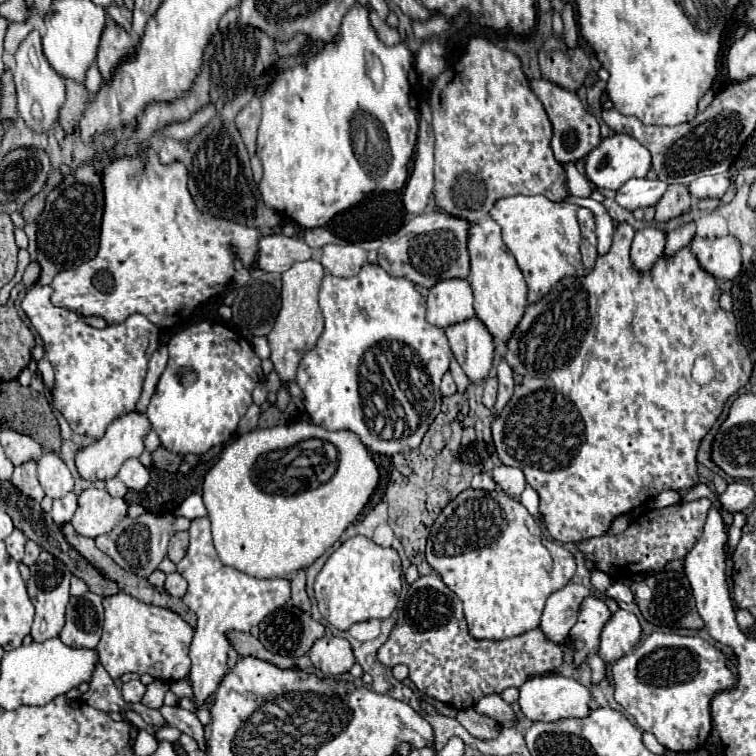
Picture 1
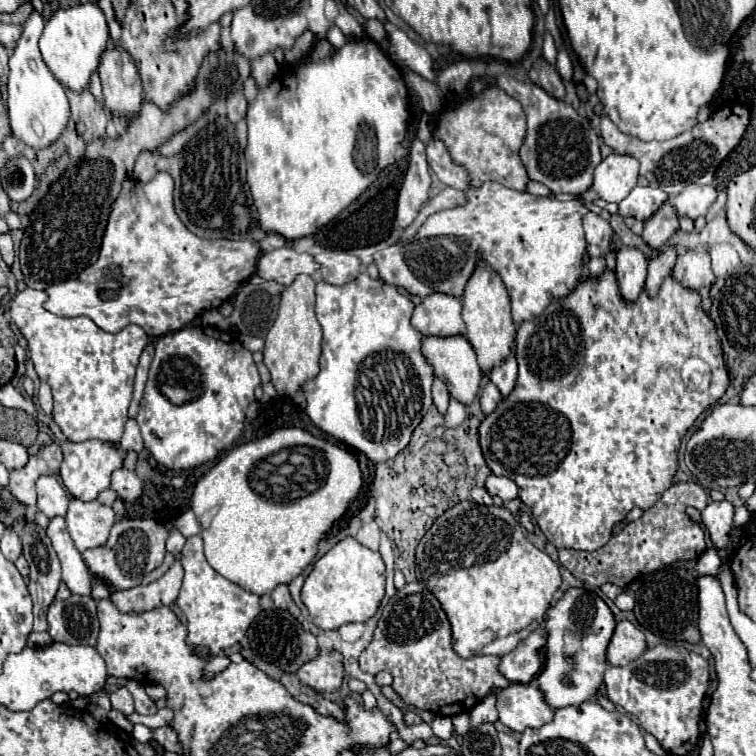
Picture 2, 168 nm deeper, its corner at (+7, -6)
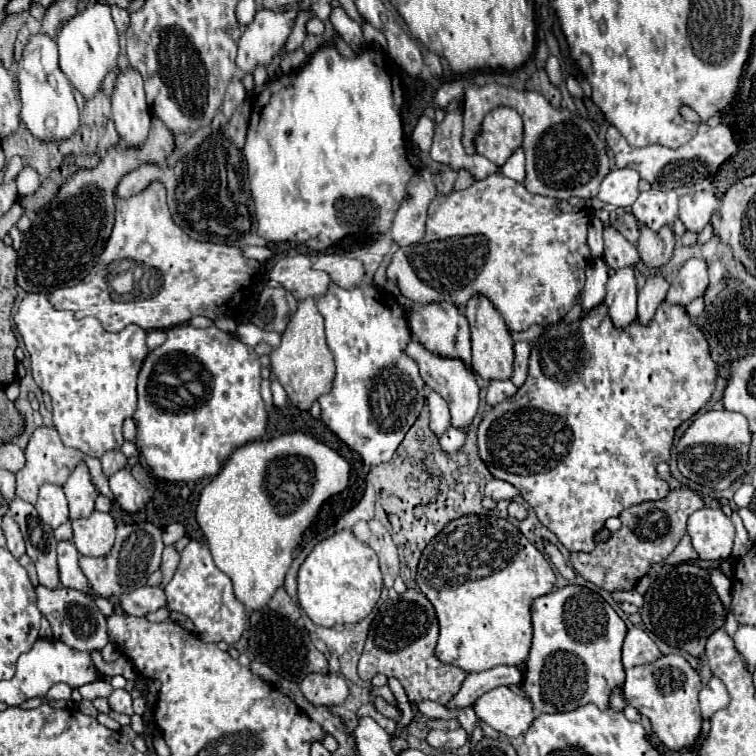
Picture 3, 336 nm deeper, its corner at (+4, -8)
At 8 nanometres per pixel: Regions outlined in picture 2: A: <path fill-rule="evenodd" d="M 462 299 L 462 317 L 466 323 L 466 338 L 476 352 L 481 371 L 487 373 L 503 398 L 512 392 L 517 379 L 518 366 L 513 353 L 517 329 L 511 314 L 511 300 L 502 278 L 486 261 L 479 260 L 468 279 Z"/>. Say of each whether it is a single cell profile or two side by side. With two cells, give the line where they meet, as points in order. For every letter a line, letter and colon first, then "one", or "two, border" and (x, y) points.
A: two, border (512, 353), (499, 363), (486, 372)

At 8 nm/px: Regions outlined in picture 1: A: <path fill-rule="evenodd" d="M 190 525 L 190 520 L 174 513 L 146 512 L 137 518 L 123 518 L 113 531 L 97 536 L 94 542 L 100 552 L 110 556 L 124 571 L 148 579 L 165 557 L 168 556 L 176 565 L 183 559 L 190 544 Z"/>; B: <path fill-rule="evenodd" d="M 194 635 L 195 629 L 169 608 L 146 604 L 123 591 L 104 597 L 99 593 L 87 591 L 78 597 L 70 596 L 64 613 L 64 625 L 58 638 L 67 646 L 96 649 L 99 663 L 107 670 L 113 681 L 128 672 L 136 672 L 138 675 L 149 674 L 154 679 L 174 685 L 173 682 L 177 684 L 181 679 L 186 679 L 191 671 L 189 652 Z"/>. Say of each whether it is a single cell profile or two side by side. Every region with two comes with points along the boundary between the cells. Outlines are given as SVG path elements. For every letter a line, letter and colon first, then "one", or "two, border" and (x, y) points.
A: two, border (187, 531), (177, 531), (170, 538), (167, 544), (168, 555)
B: two, border (103, 597), (101, 600), (103, 614), (102, 629), (100, 638), (96, 643), (96, 648)

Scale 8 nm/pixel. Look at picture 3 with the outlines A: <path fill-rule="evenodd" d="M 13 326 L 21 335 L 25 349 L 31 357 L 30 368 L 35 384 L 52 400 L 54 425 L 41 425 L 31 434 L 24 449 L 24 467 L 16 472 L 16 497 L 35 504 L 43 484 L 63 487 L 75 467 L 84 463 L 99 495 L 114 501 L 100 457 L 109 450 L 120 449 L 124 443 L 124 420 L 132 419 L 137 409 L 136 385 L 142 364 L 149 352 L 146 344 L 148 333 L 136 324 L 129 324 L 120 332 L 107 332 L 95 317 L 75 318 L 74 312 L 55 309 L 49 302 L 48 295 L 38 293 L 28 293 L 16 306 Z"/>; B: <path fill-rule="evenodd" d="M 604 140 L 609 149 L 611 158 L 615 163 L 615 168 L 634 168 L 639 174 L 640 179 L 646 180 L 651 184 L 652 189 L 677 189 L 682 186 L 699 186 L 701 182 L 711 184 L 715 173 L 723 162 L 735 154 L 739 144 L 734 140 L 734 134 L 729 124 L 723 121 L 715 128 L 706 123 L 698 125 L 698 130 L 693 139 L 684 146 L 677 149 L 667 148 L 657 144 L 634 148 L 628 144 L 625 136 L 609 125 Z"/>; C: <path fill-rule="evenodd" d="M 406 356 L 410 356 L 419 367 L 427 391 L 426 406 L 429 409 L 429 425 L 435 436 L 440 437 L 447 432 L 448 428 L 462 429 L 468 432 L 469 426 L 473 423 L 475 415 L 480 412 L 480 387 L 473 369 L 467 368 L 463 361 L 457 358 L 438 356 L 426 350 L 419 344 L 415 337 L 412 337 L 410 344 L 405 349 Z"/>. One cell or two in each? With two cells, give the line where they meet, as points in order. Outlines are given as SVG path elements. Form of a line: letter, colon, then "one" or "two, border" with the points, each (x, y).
A: two, border (54, 426), (58, 436), (65, 445), (75, 447), (85, 454), (99, 458)
B: one
C: two, border (429, 391), (436, 391), (446, 402), (451, 426)

